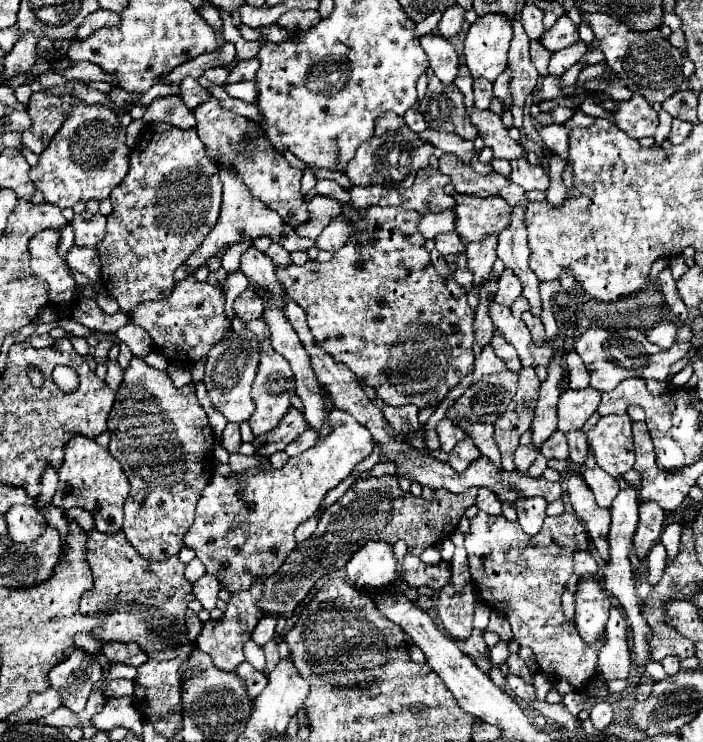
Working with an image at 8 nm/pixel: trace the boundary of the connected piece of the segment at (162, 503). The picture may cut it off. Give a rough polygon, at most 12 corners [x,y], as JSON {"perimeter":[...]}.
{"perimeter":[[133,357],[109,413],[125,537],[183,547],[213,475],[189,383]]}

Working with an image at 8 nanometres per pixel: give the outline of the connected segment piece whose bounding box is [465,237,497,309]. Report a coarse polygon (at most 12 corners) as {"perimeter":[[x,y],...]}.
{"perimeter":[[497,237],[467,245],[467,269],[473,287],[467,293],[471,309],[479,305],[479,289],[497,259]]}

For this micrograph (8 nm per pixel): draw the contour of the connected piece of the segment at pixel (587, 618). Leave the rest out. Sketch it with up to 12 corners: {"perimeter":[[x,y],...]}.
{"perimeter":[[599,577],[577,585],[575,625],[585,643],[605,631],[611,597]]}

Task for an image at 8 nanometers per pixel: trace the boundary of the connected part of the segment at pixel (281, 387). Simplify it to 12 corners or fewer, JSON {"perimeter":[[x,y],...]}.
{"perimeter":[[265,319],[247,323],[263,347],[251,393],[253,435],[275,429],[295,397],[289,363],[269,347]]}

